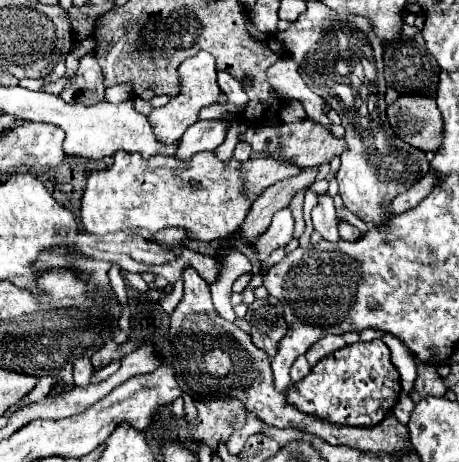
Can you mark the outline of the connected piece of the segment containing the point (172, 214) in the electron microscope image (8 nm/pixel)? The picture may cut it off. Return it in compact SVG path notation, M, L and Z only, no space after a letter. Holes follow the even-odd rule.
M116 152L112 160L112 166L96 170L88 176L82 196L80 220L84 230L90 234L108 234L132 228L158 232L174 226L184 228L188 238L194 240L226 240L238 232L252 200L266 186L300 172L300 168L270 156L252 158L244 164L236 160L222 164L214 152L198 152L190 160L178 160L174 156L154 156L146 160L136 152ZM190 180L198 180L202 186L192 190ZM242 188L248 190L248 198L240 194Z

